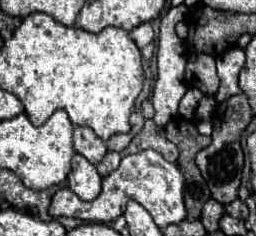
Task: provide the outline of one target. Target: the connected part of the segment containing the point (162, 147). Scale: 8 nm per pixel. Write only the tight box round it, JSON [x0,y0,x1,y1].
[123,120,179,162]

